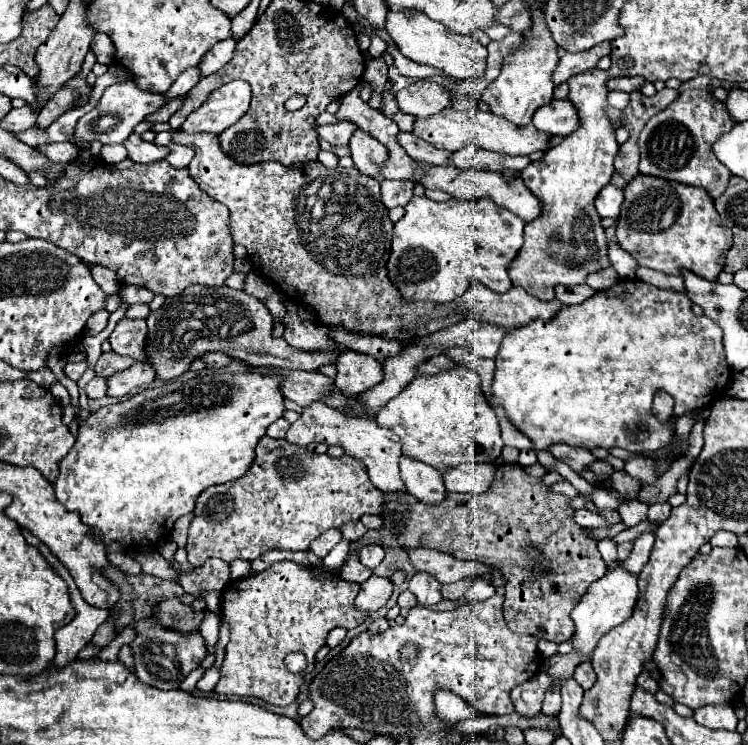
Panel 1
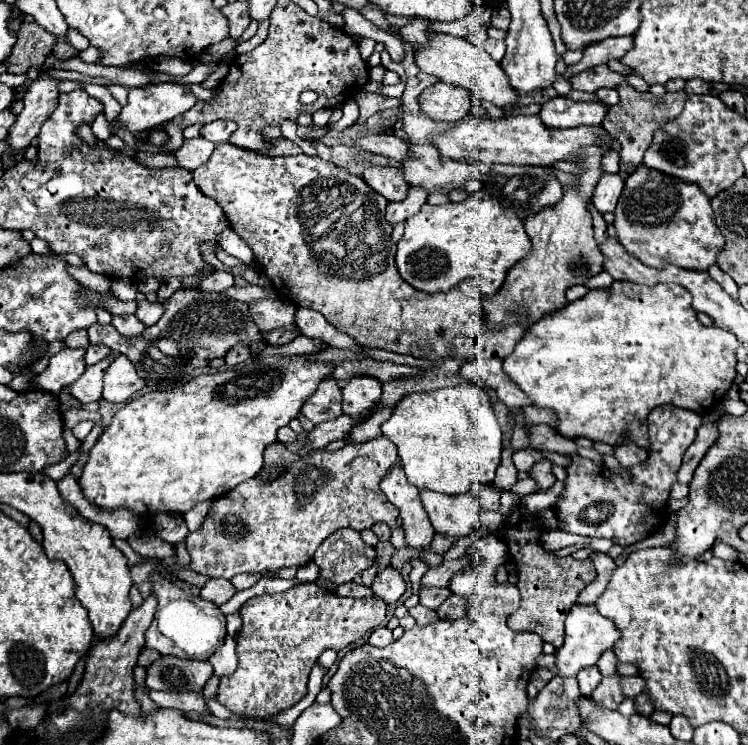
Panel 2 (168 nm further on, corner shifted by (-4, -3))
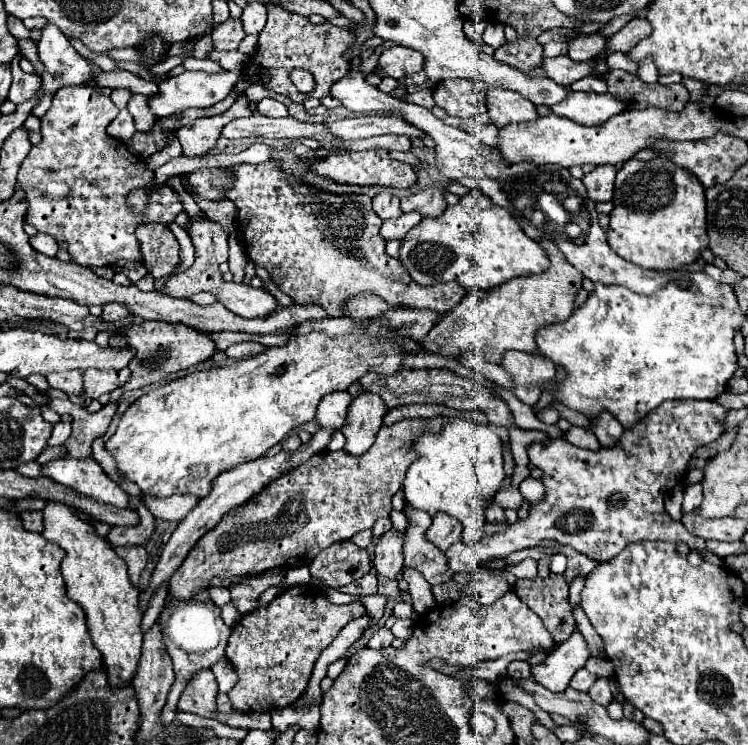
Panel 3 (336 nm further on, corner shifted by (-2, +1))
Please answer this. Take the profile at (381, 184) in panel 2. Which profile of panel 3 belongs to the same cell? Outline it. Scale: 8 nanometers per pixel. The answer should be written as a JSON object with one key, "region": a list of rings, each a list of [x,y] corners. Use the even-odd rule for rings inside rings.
{"region":[[[388,192],[384,194],[378,194],[374,200],[372,200],[372,208],[374,212],[382,218],[382,220],[390,220],[390,218],[398,218],[402,214],[400,210],[400,200]]]}

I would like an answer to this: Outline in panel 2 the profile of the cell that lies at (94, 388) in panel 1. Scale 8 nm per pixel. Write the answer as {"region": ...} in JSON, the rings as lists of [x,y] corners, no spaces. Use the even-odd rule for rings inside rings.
{"region":[[[104,358],[94,366],[86,366],[84,374],[68,388],[68,392],[74,394],[74,398],[82,404],[98,402],[102,398],[102,378],[108,366],[110,366],[110,358]]]}

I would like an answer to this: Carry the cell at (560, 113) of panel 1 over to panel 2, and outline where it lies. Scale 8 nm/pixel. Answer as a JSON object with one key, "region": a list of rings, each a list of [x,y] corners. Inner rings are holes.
{"region":[[[556,96],[542,104],[540,120],[548,128],[576,128],[576,126],[600,126],[608,108],[598,102],[574,102],[570,98]]]}

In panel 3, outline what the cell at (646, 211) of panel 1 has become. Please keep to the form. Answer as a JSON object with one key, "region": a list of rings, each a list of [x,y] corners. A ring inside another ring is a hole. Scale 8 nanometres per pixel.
{"region":[[[654,158],[650,162],[640,160],[628,160],[622,164],[616,176],[616,188],[614,188],[614,210],[610,212],[610,228],[608,228],[608,244],[610,248],[650,270],[676,270],[688,264],[694,264],[698,260],[700,252],[708,248],[708,234],[706,234],[706,198],[704,198],[704,186],[700,180],[686,172],[684,168],[678,168],[668,158]]]}

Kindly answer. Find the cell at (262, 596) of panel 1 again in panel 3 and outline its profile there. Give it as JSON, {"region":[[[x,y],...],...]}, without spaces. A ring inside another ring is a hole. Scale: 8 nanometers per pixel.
{"region":[[[316,586],[286,588],[266,608],[244,616],[228,640],[226,658],[238,674],[236,686],[228,692],[234,710],[266,712],[294,704],[306,690],[314,662],[322,650],[350,622],[366,614],[360,602],[344,606],[330,604]]]}

